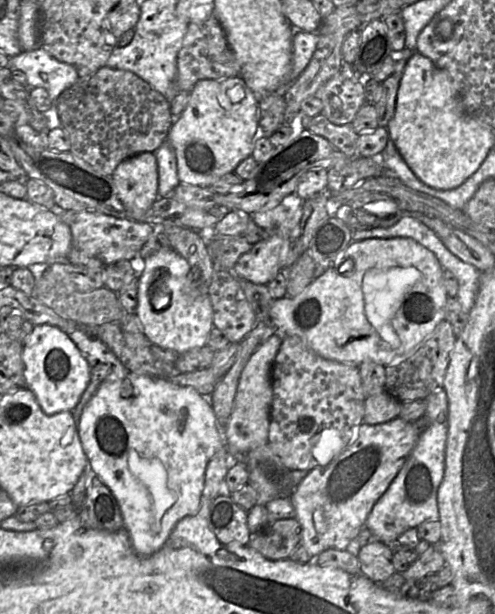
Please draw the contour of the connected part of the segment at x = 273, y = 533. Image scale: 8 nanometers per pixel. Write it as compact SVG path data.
M295 518L279 519L252 534L248 545L270 560L287 559L301 544L301 526Z

